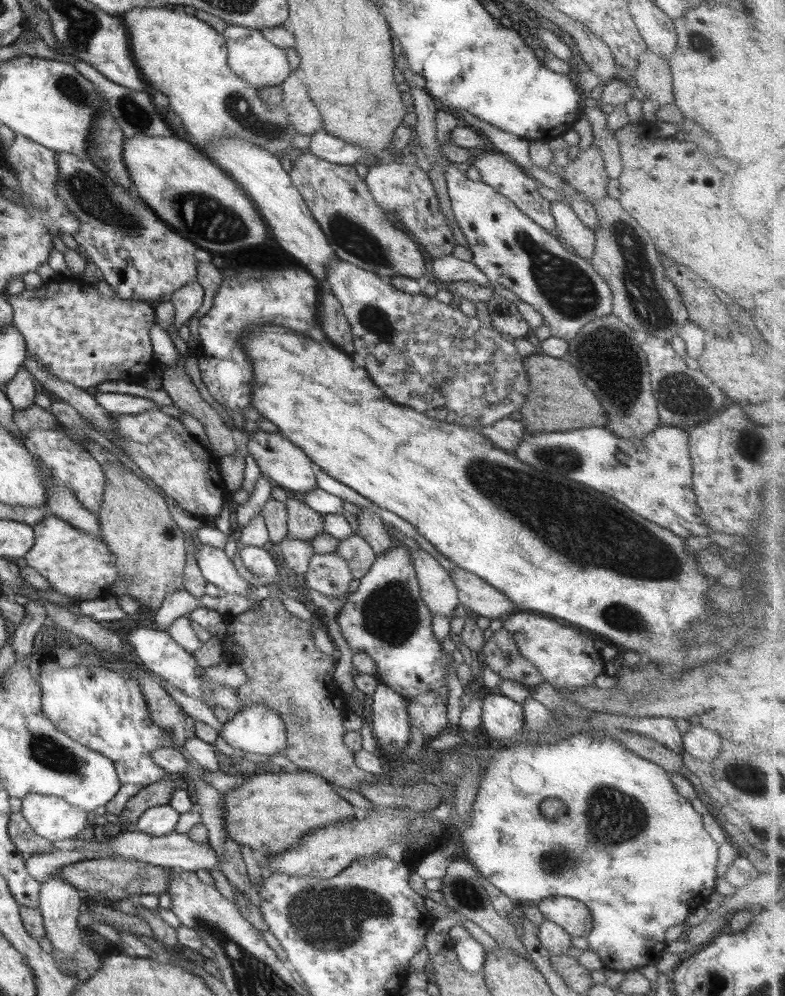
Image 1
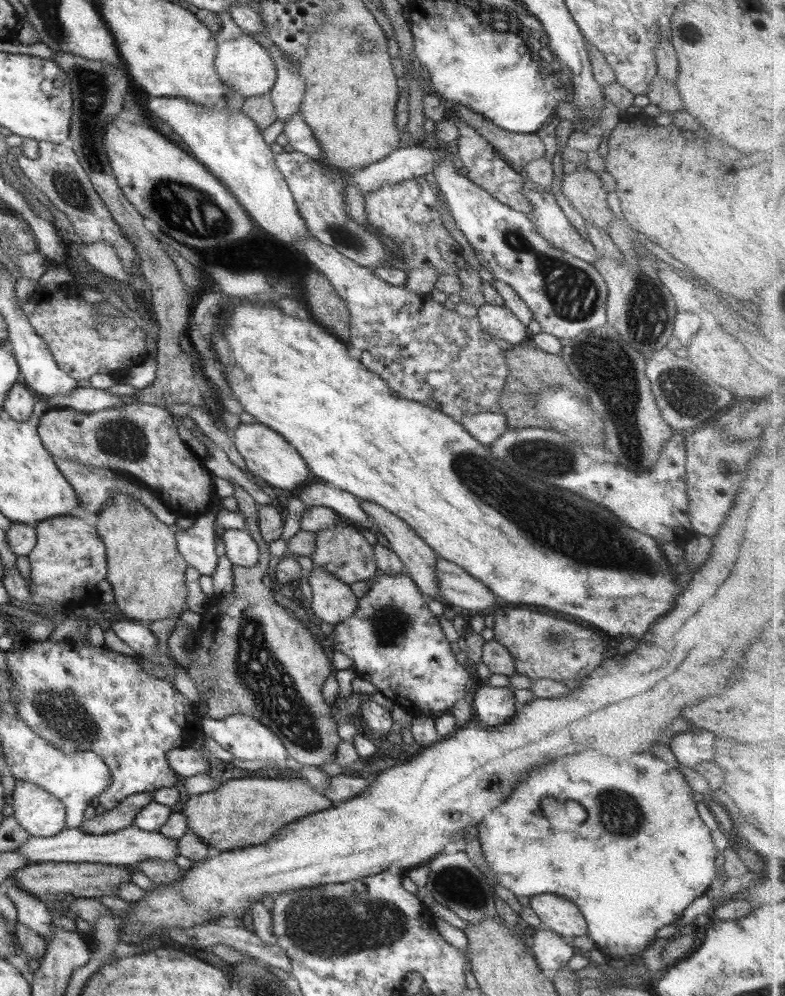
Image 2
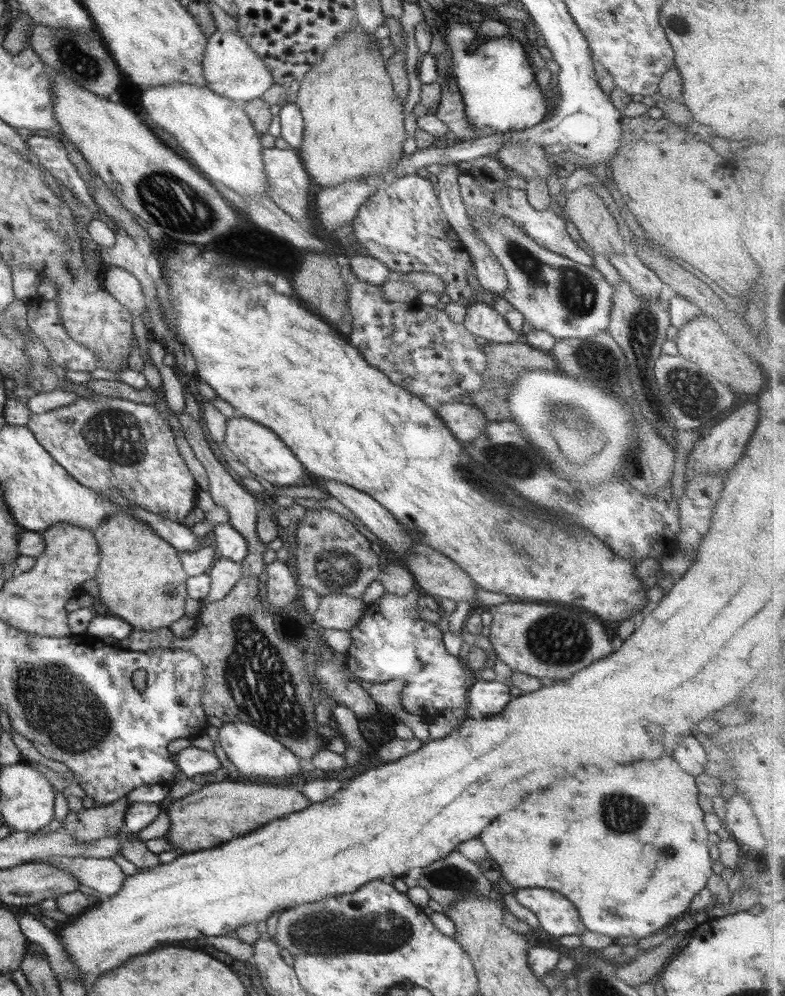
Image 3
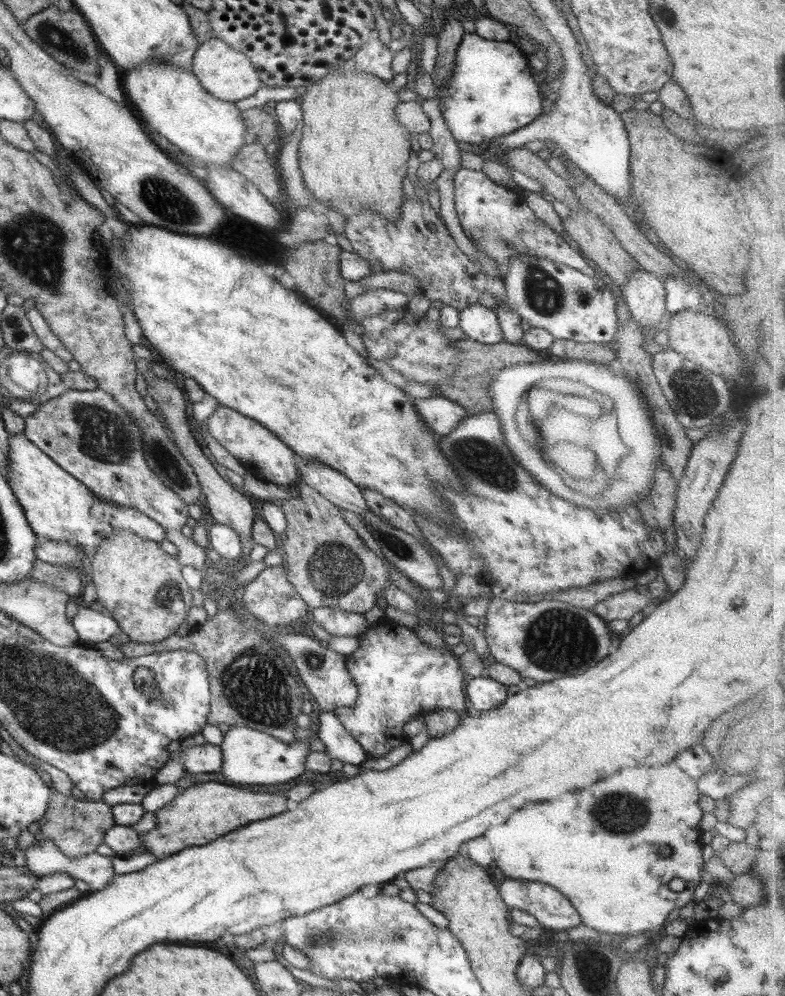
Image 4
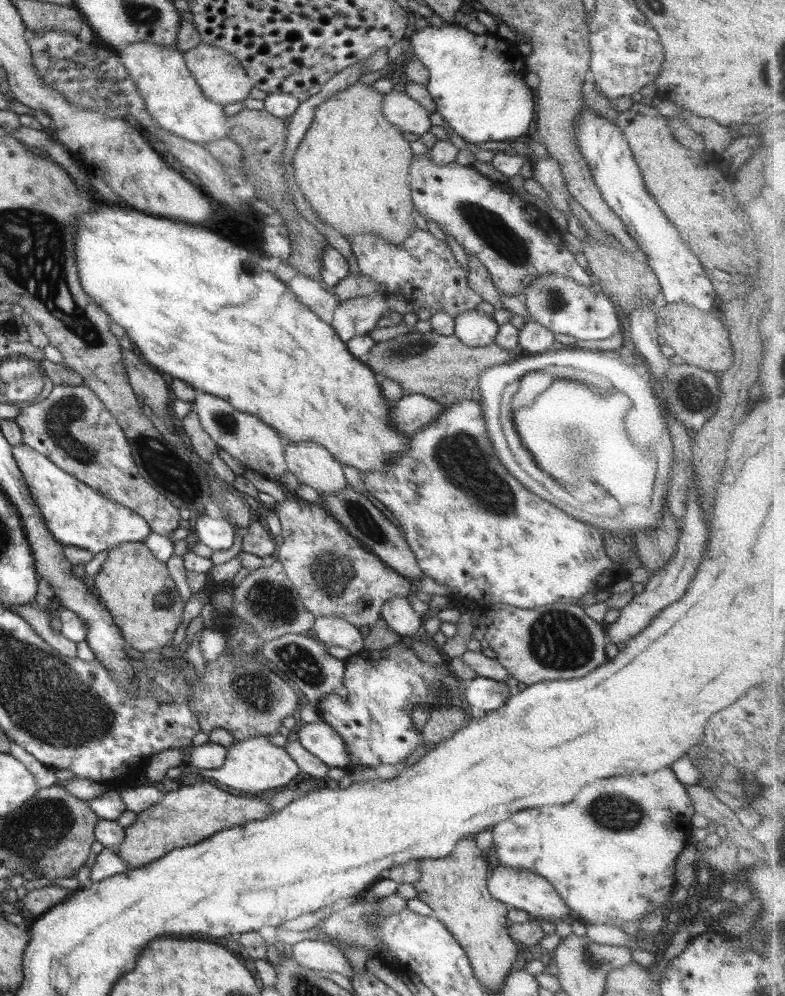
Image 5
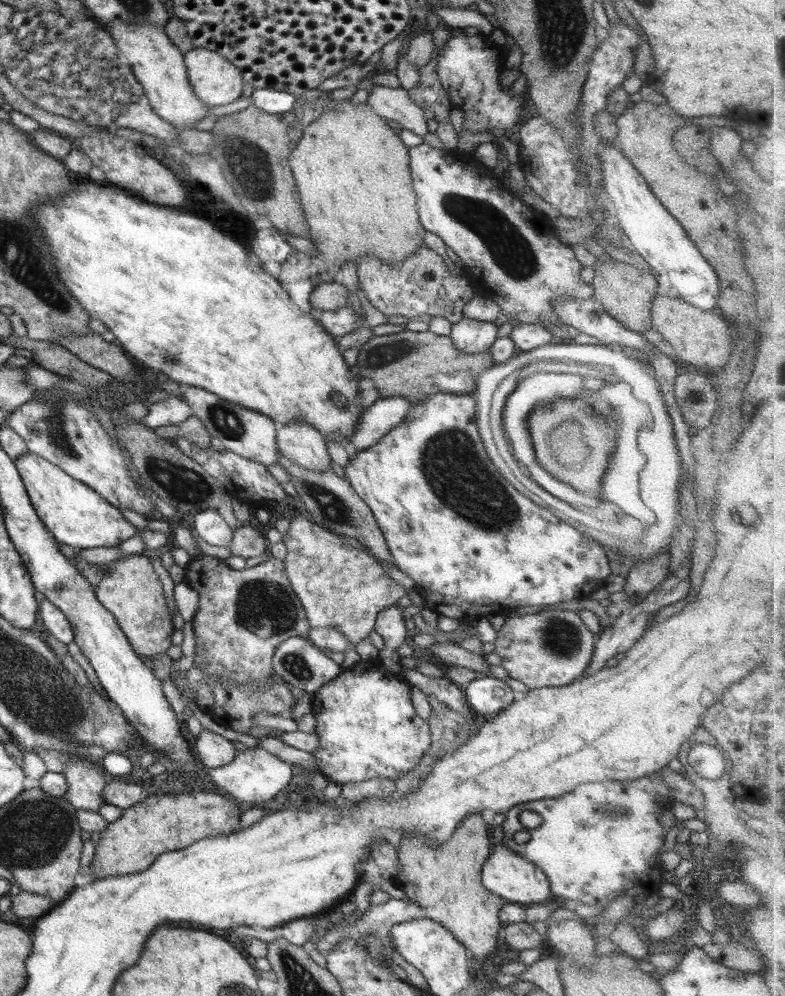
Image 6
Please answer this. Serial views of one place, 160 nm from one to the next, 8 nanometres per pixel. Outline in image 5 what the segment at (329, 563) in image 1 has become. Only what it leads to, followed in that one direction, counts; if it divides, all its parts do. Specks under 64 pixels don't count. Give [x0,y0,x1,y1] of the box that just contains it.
[311,616,364,655]

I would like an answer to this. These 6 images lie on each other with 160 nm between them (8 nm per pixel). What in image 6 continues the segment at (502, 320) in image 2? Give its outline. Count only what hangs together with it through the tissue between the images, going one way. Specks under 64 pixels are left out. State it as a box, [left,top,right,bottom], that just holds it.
[450,317,498,354]

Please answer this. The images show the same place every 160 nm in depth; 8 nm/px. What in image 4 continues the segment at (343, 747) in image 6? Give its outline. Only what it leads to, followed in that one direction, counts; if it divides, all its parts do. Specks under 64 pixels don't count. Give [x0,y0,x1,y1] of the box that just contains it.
[331,616,467,758]

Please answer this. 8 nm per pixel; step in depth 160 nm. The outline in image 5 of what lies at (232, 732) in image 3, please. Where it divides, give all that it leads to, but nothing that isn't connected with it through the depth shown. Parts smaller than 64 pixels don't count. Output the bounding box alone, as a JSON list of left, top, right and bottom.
[196,734,301,796]

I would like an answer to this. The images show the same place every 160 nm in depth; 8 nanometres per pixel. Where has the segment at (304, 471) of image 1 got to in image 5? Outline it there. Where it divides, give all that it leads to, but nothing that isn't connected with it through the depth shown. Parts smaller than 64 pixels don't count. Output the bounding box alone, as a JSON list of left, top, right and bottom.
[191,390,289,482]

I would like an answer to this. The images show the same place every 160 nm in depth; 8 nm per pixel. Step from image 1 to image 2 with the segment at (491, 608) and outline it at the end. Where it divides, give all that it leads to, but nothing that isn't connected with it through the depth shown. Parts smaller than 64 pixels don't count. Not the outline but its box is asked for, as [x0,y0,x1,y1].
[435,557,497,615]

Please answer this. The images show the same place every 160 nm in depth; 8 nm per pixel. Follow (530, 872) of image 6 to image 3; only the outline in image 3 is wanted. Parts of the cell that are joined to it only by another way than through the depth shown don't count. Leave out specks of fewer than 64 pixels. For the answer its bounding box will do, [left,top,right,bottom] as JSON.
[513,888,586,937]

